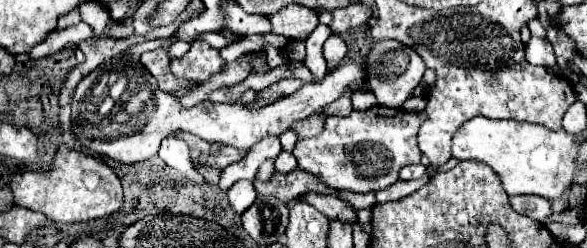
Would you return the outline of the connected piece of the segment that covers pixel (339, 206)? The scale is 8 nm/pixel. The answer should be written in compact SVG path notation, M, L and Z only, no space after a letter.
M304 194L300 200L312 204L314 208L318 208L326 218L330 220L342 220L342 222L350 222L354 224L356 212L354 208L350 208L346 202L338 200L336 196L322 196L322 194Z

